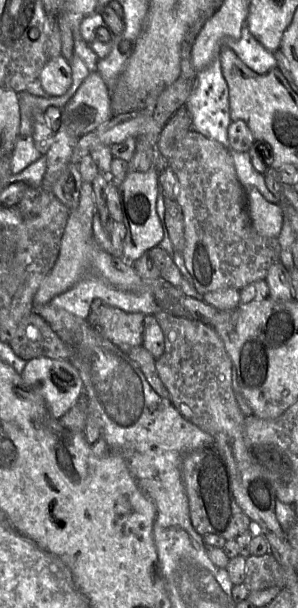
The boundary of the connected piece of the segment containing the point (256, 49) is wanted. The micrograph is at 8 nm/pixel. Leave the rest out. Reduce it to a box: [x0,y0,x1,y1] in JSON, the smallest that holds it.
[224,24,277,74]

